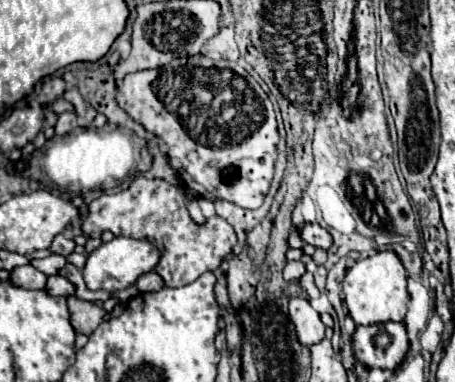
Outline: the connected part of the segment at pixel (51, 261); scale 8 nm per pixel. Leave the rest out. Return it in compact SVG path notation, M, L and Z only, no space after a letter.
M50 254L50 256L44 258L44 260L30 260L30 264L32 264L36 270L40 270L42 274L52 276L52 274L58 274L58 270L66 264L66 258L64 258L64 256Z

